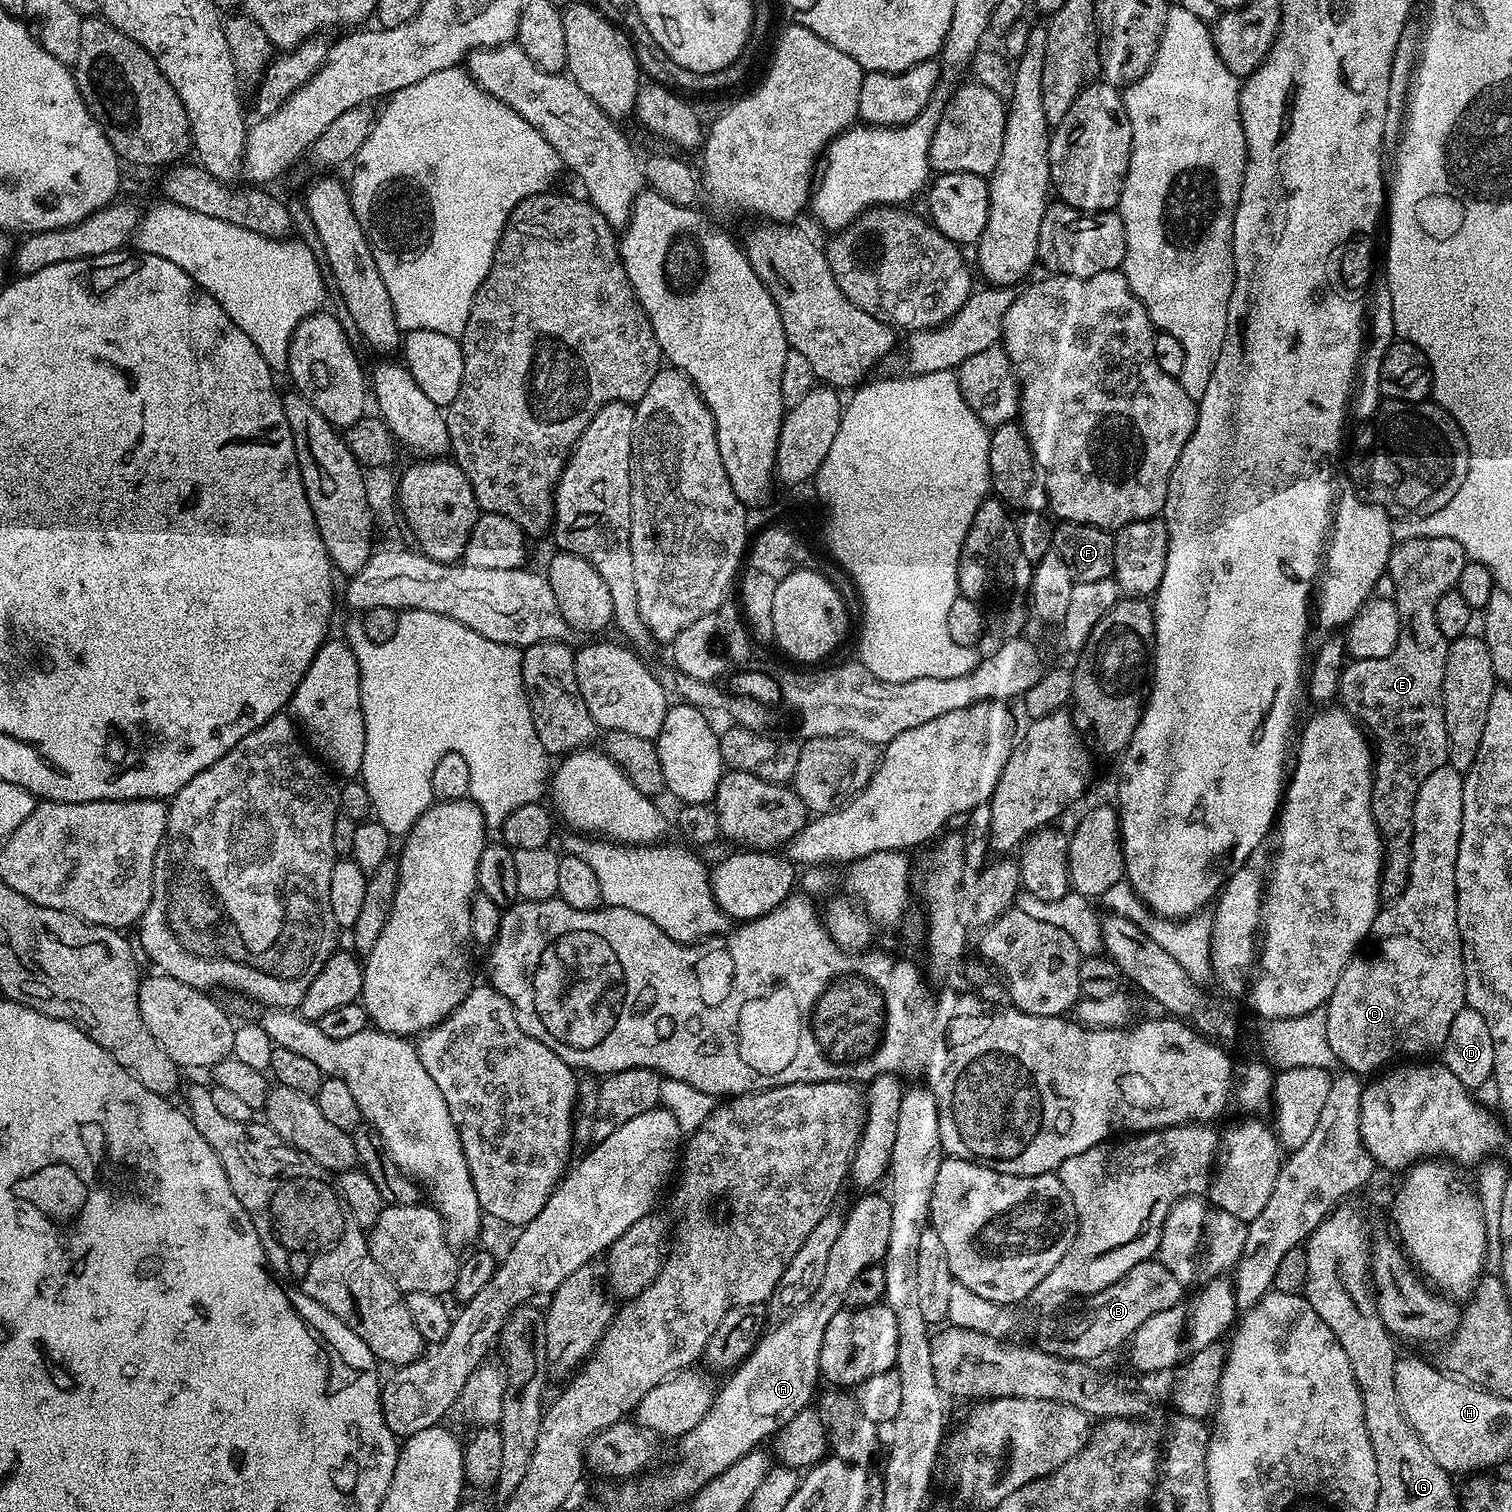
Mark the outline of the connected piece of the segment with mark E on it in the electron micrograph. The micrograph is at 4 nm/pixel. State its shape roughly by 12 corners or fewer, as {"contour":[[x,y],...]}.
{"contour":[[1454,538],[1388,559],[1401,634],[1338,672],[1374,741],[1381,901],[1406,890],[1418,790],[1448,764],[1438,602],[1466,557]]}

